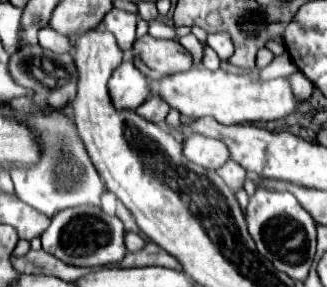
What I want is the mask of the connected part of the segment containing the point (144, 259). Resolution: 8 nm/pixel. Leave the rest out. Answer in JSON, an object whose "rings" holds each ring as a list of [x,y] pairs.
{"rings":[[[149,242],[141,252],[135,254],[127,254],[123,264],[115,264],[115,266],[125,266],[125,268],[135,268],[135,266],[165,266],[165,268],[173,268],[173,270],[181,270],[179,260],[175,260],[175,256],[171,256],[169,252],[163,252],[163,248],[159,248],[159,244]]]}

